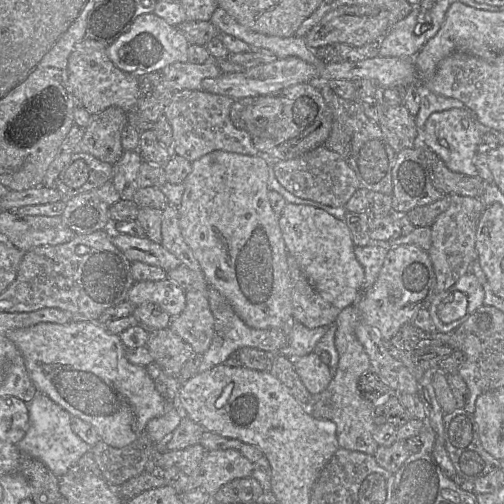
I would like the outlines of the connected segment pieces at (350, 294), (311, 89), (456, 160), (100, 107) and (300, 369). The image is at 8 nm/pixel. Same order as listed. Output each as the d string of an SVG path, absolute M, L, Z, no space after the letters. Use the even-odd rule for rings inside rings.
M286 203L278 219L288 255L298 263L311 286L339 310L352 305L364 290L365 273L357 261L345 221L309 205Z
M296 84L280 91L277 95L282 102L282 112L273 124L269 124L265 118L249 122L242 120L243 110L255 101L255 97L234 100L230 109L230 119L233 125L237 129L247 131L258 154L266 155L272 163L300 157L322 146L328 139L333 125L331 110L319 90L319 84Z
M452 108L430 115L421 129L420 143L434 151L450 170L477 176L474 158L483 133L488 130L490 129L482 125L468 108Z
M83 39L76 44L68 61L69 86L77 102L91 114L98 114L109 107L131 109L139 98L139 84L136 75L117 68L107 54L107 47L93 39Z
M314 351L292 359L296 373L312 396L317 396L332 380L330 367L324 364Z

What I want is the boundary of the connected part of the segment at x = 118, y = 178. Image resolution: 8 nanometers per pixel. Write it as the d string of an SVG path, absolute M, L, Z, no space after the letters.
M124 151L122 157L114 165L112 183L123 200L133 200L138 189L137 177L143 159L139 151Z

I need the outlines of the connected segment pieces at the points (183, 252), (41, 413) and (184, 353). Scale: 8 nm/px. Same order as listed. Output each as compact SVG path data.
M168 204L162 214L161 245L179 259L181 265L202 273L199 262L190 247L184 241L179 224L178 207Z
M38 393L27 403L29 428L25 436L16 443L24 454L42 461L57 477L77 466L80 458L91 446L78 437L71 428L72 415L43 393Z
M169 327L149 330L145 346L153 357L153 361L170 375L178 375L194 352L192 347Z

